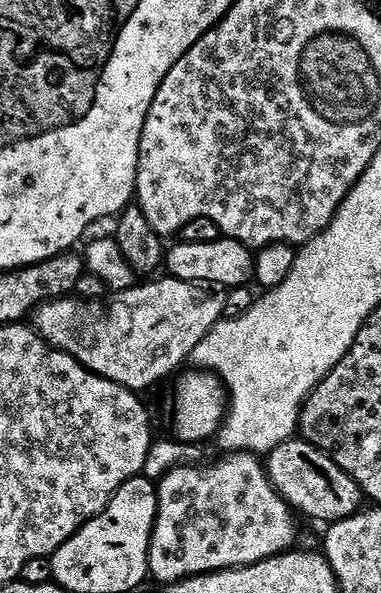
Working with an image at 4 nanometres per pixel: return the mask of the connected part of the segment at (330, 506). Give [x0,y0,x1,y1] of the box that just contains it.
[266,437,364,525]

